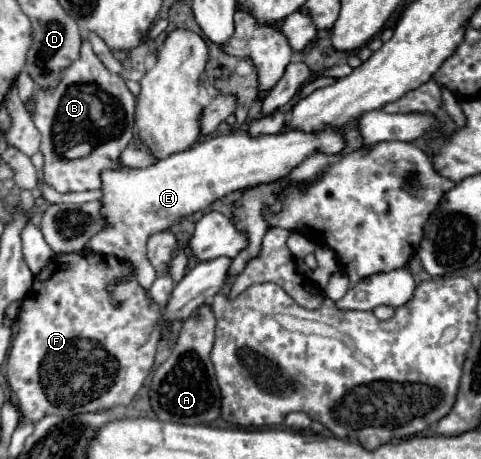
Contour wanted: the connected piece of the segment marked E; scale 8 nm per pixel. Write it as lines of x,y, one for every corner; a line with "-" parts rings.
326,129
318,135
280,131
276,135
260,137
250,137
246,131
238,131
194,143
194,147
160,159
144,169
118,167
102,171
100,215
106,225
88,241
86,249
132,261
138,271
136,275
140,285
148,291
156,279
156,271
146,259
146,241
150,235
170,229
180,219
206,209
216,199
222,199
232,191
244,191
252,185
270,183
284,177
314,151
338,153
342,147
344,139
336,129

